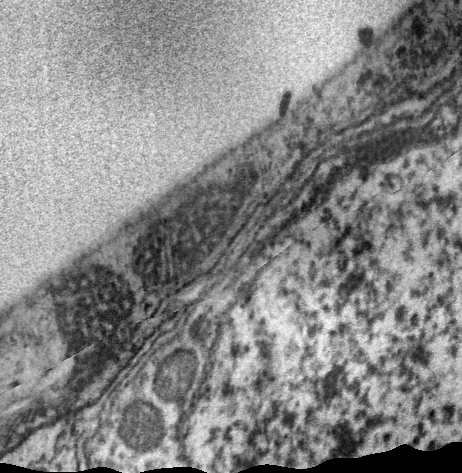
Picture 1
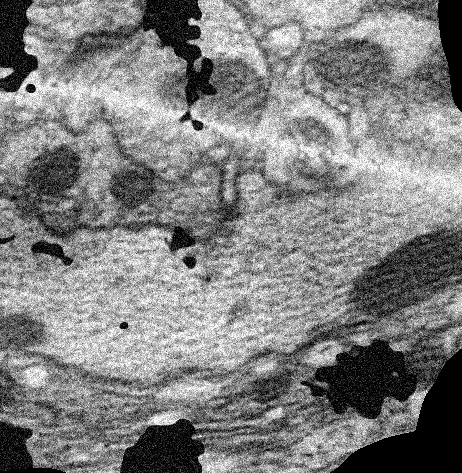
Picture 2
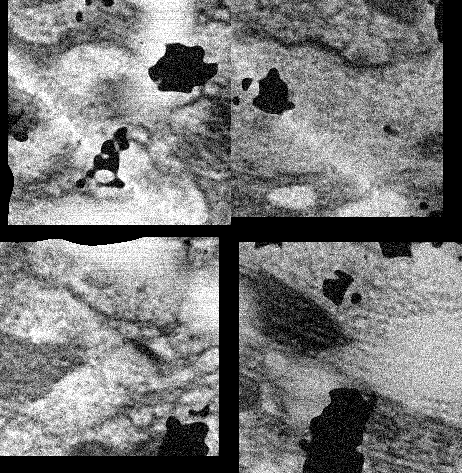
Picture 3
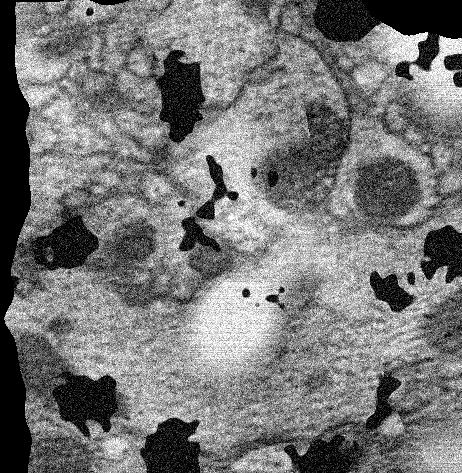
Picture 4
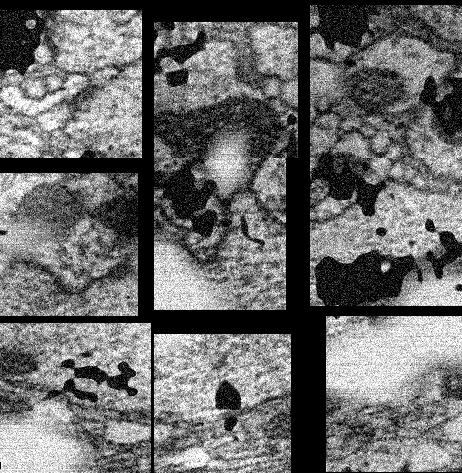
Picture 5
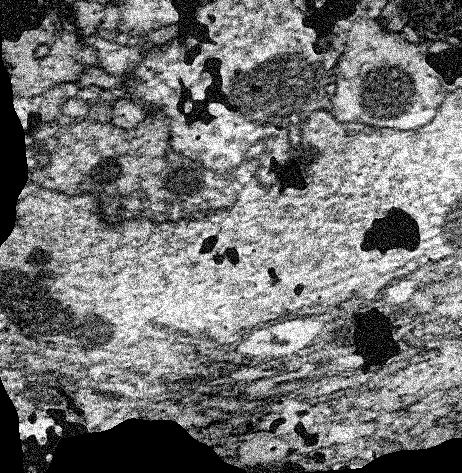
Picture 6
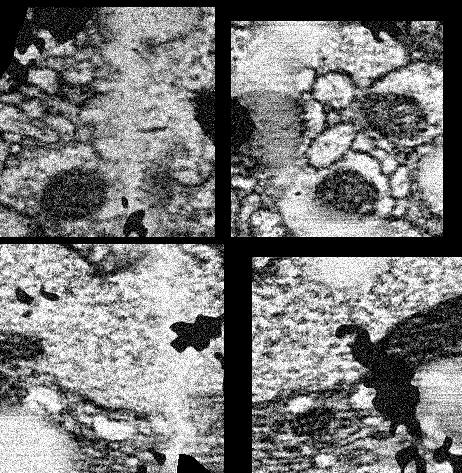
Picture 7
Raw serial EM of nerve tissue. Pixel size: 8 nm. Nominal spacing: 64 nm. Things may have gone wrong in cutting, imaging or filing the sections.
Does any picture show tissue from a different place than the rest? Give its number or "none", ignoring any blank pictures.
1

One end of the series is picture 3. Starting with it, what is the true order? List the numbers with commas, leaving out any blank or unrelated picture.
3, 5, 7, 2, 4, 6

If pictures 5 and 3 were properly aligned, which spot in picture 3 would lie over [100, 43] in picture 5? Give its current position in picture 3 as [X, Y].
[130, 297]

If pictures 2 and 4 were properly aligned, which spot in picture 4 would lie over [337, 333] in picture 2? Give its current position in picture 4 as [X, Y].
[401, 370]

